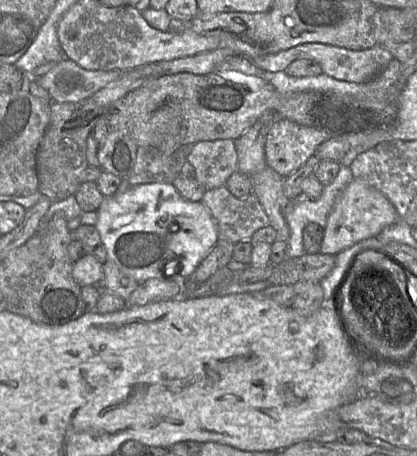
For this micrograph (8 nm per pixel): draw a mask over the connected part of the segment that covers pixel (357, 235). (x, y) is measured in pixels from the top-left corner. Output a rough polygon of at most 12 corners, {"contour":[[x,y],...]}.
{"contour":[[353,179],[328,215],[320,254],[336,255],[398,220],[383,193]]}

